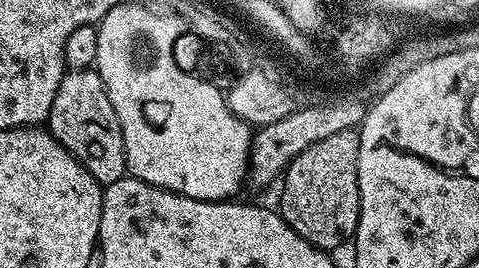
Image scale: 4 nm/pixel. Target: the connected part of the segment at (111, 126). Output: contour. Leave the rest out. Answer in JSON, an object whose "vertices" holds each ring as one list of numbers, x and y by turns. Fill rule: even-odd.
{"vertices":[[97,68,63,72,60,87,56,87,56,99,52,99,48,131,96,178,99,185,105,187,127,176,120,119,116,119,112,99,108,99,108,91]]}

